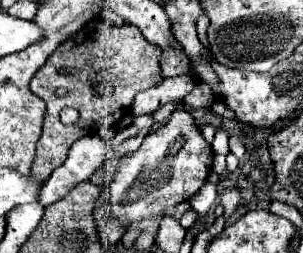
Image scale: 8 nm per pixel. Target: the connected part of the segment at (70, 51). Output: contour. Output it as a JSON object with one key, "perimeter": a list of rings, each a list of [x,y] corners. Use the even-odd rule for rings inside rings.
{"perimeter":[[[132,24],[112,26],[110,36],[100,34],[96,38],[86,38],[82,42],[78,42],[74,36],[64,40],[30,82],[30,90],[36,96],[40,96],[48,106],[30,174],[36,174],[40,182],[46,182],[52,170],[64,164],[72,142],[76,142],[82,136],[96,134],[102,126],[116,126],[116,122],[120,122],[130,110],[132,100],[138,92],[152,88],[164,80],[160,76],[158,60],[160,48],[148,44],[148,40]],[[60,86],[68,90],[64,98],[58,98],[54,94]],[[62,108],[76,108],[80,112],[78,122],[72,126],[64,126],[60,122]]]}

